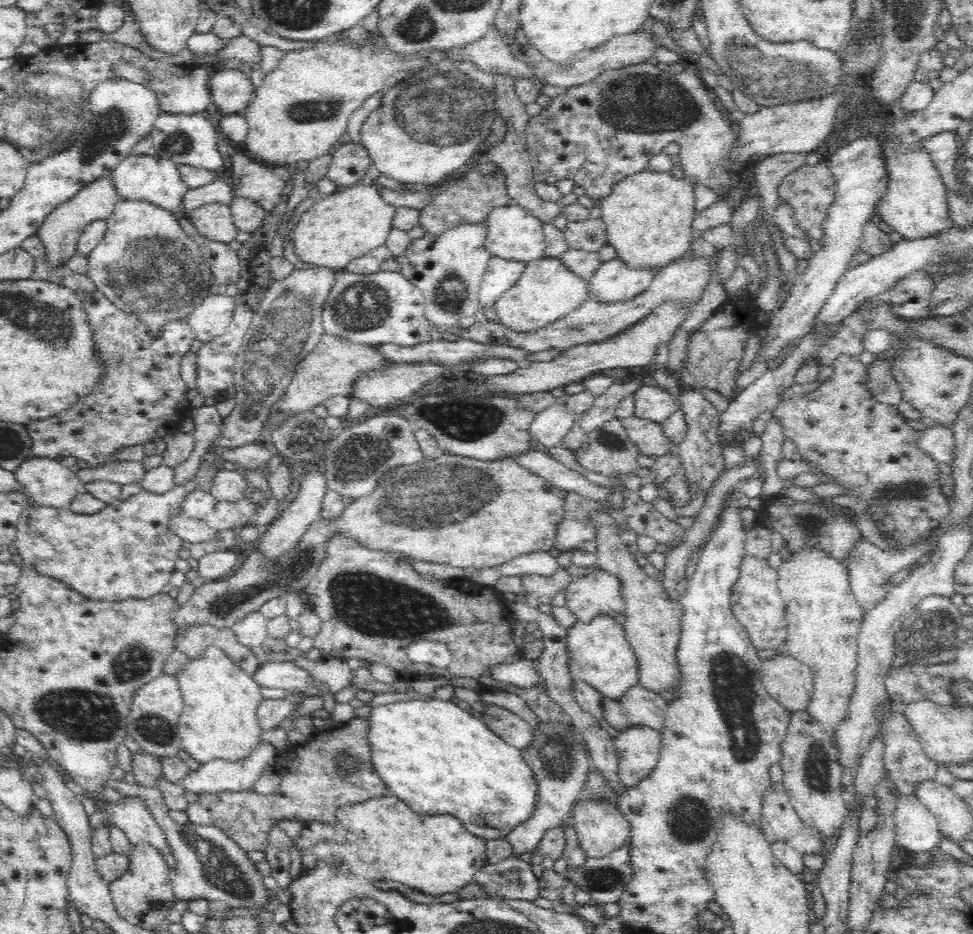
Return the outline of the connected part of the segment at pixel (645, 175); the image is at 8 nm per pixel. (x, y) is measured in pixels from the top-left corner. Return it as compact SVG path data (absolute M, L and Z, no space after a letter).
M648 168L644 169L642 172L637 172L631 175L626 176L622 180L619 180L614 184L612 192L601 200L601 218L607 224L607 242L616 249L618 257L628 265L630 268L642 268L642 267L654 267L656 272L662 267L669 265L670 263L678 260L680 257L687 255L689 249L691 249L691 244L693 241L692 236L692 227L695 219L695 214L697 213L694 209L694 189L692 188L691 183L686 179L675 178L670 171L668 172L656 172Z

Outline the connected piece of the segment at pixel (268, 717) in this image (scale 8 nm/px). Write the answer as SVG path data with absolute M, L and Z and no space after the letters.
M296 693L286 698L264 699L258 706L258 723L264 732L276 729L282 722L286 720L303 701L303 693Z

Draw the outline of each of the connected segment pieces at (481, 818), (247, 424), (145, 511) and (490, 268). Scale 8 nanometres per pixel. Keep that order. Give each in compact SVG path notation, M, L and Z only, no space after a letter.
M419 698L417 700L399 701L397 703L380 705L372 708L368 721L370 721L370 735L368 741L370 741L370 755L372 755L374 769L380 774L380 778L384 781L386 787L388 787L389 792L392 790L392 792L394 792L400 800L404 800L414 812L430 815L452 815L463 824L463 827L470 834L486 840L507 838L508 834L510 834L518 824L524 824L524 822L530 818L530 814L534 814L536 802L538 802L538 783L536 783L534 773L532 773L532 769L528 766L527 761L524 761L521 750L504 742L500 736L497 736L488 728L482 719L475 718L470 715L468 711L460 709L455 699L444 701L437 698Z
M313 266L294 269L286 278L274 279L267 288L262 302L256 304L253 329L245 334L237 354L236 404L233 412L223 419L216 445L234 449L263 440L270 409L286 392L296 365L318 346L324 334L323 304L334 283L334 269Z
M194 478L166 494L142 490L92 515L34 504L22 512L13 544L24 567L60 579L88 600L150 599L169 584L182 550L183 540L169 528L171 519L182 514L186 496L200 488Z
M491 257L479 286L480 308L493 308L496 300L518 282L526 262Z

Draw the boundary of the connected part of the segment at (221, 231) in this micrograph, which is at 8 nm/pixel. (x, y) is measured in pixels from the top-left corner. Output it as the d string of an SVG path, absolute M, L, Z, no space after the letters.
M208 202L199 206L189 215L197 231L210 240L228 244L236 240L237 226L229 206L219 202Z

